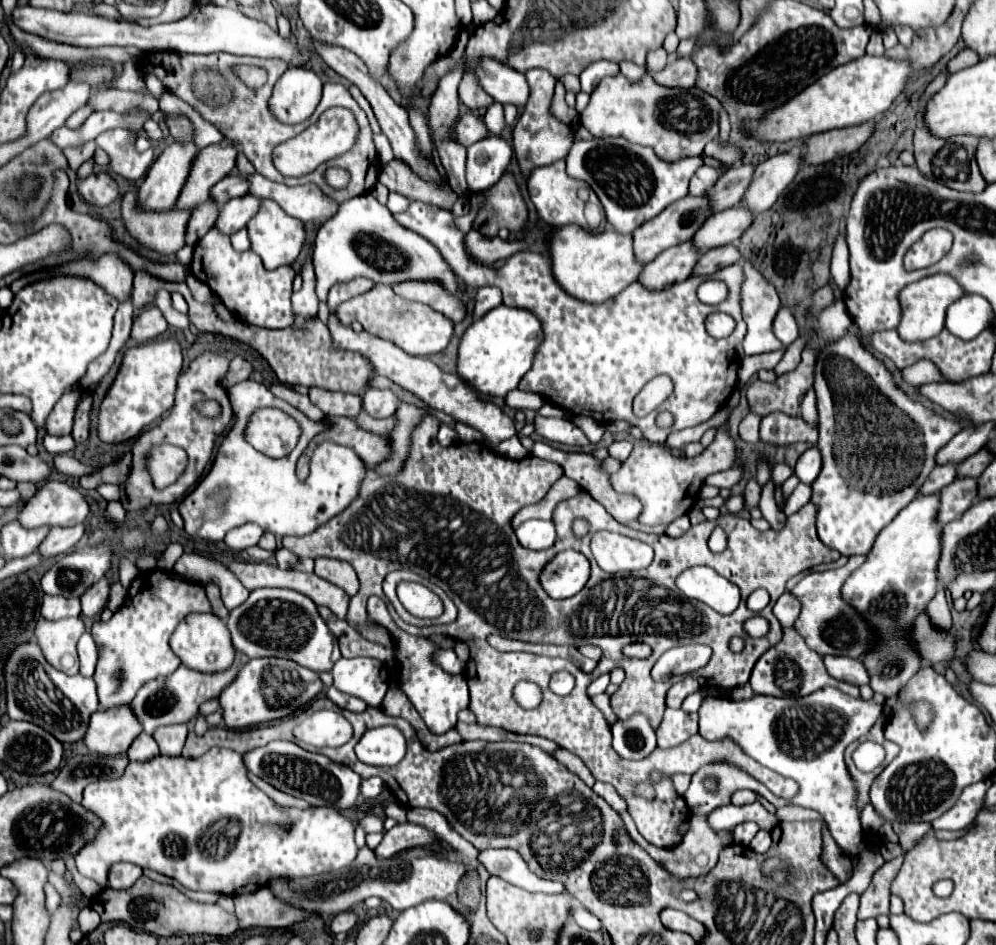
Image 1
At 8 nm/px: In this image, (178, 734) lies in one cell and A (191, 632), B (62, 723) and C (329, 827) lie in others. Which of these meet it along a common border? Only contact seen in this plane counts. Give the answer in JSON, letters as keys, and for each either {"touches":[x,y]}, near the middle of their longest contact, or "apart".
{"A":"apart","B":"apart","C":{"touches":[170,755]}}

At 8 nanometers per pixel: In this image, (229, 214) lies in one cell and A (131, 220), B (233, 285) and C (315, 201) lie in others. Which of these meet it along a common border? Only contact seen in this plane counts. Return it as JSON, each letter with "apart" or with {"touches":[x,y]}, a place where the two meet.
{"A":"apart","B":{"touches":[221,232]},"C":{"touches":[253,194]}}

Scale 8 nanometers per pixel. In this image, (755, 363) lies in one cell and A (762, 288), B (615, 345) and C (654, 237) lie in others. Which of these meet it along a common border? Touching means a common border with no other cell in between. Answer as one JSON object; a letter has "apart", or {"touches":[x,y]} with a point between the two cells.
{"A":{"touches":[764,353]},"B":{"touches":[736,373]},"C":"apart"}

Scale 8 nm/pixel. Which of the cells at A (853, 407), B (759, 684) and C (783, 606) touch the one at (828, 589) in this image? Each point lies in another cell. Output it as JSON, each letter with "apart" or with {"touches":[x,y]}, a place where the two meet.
{"A":{"touches":[857,554]},"B":{"touches":[806,642]},"C":{"touches":[800,606]}}

